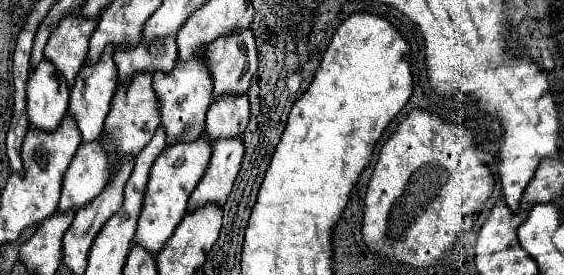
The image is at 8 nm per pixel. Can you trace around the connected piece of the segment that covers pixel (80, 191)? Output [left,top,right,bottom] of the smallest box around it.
[58,144,108,210]

